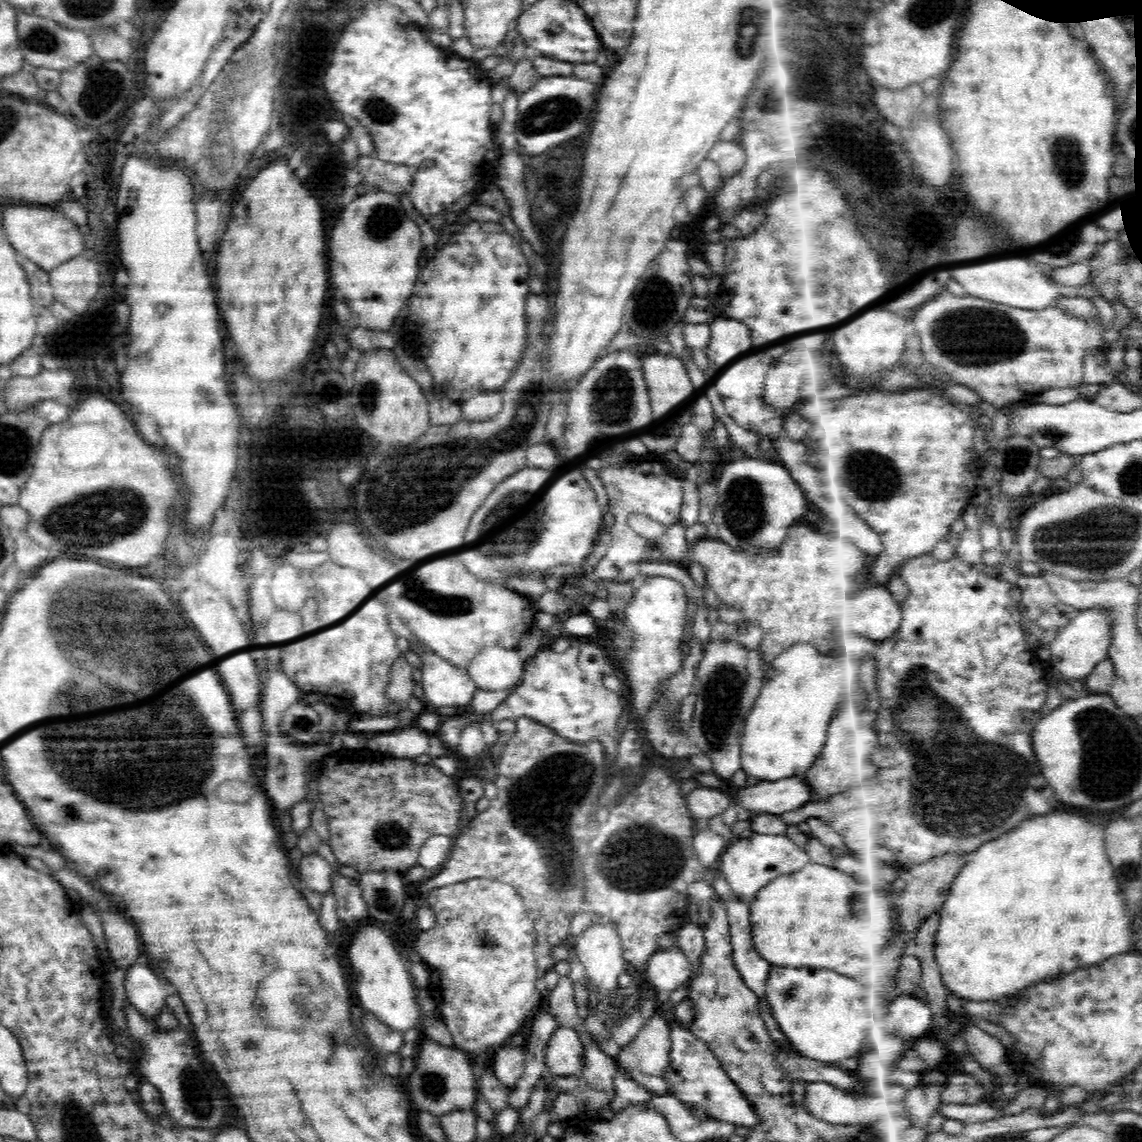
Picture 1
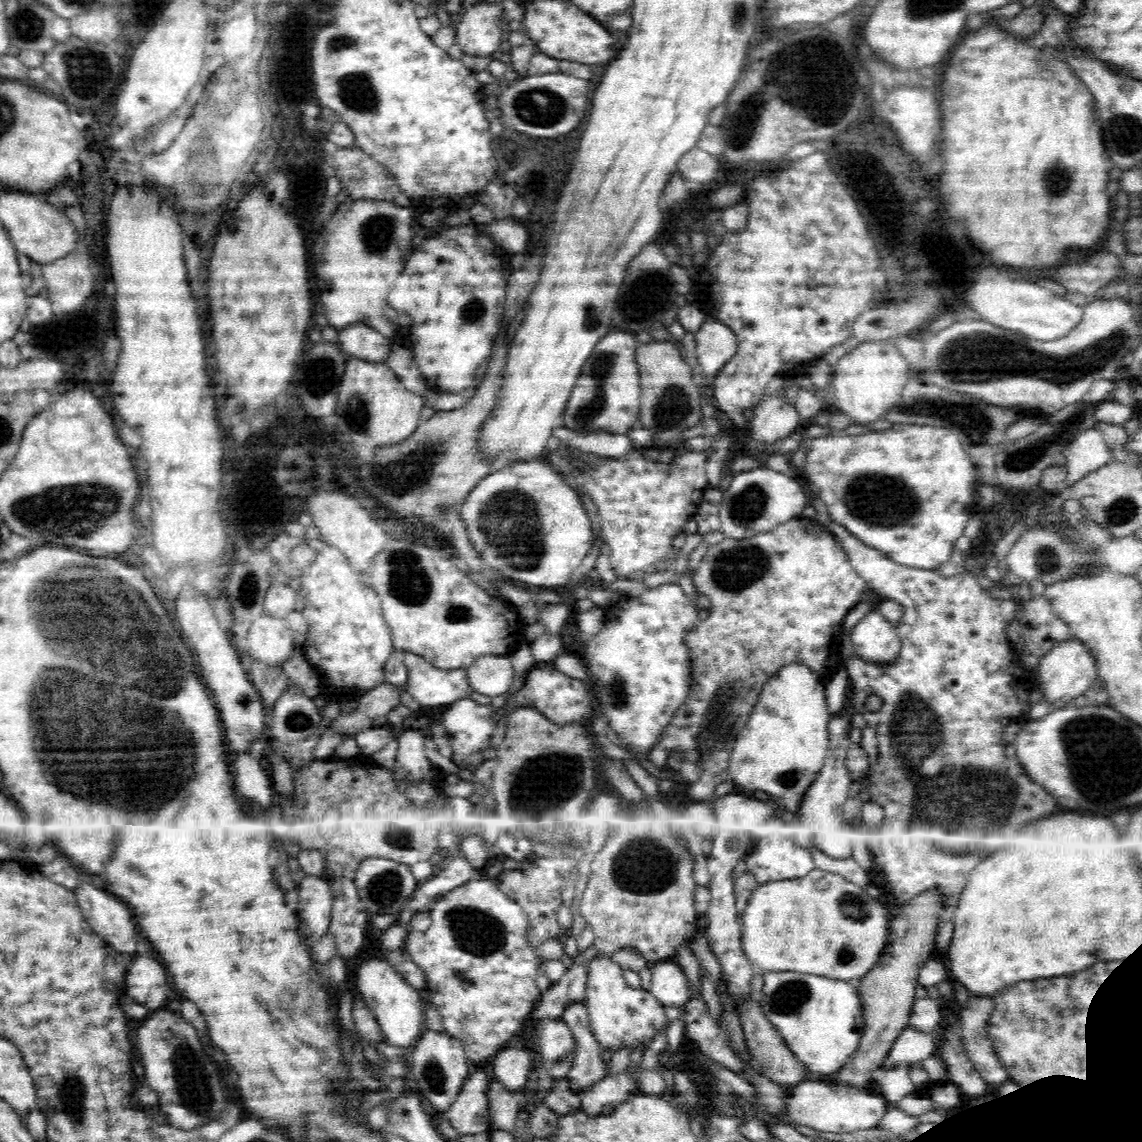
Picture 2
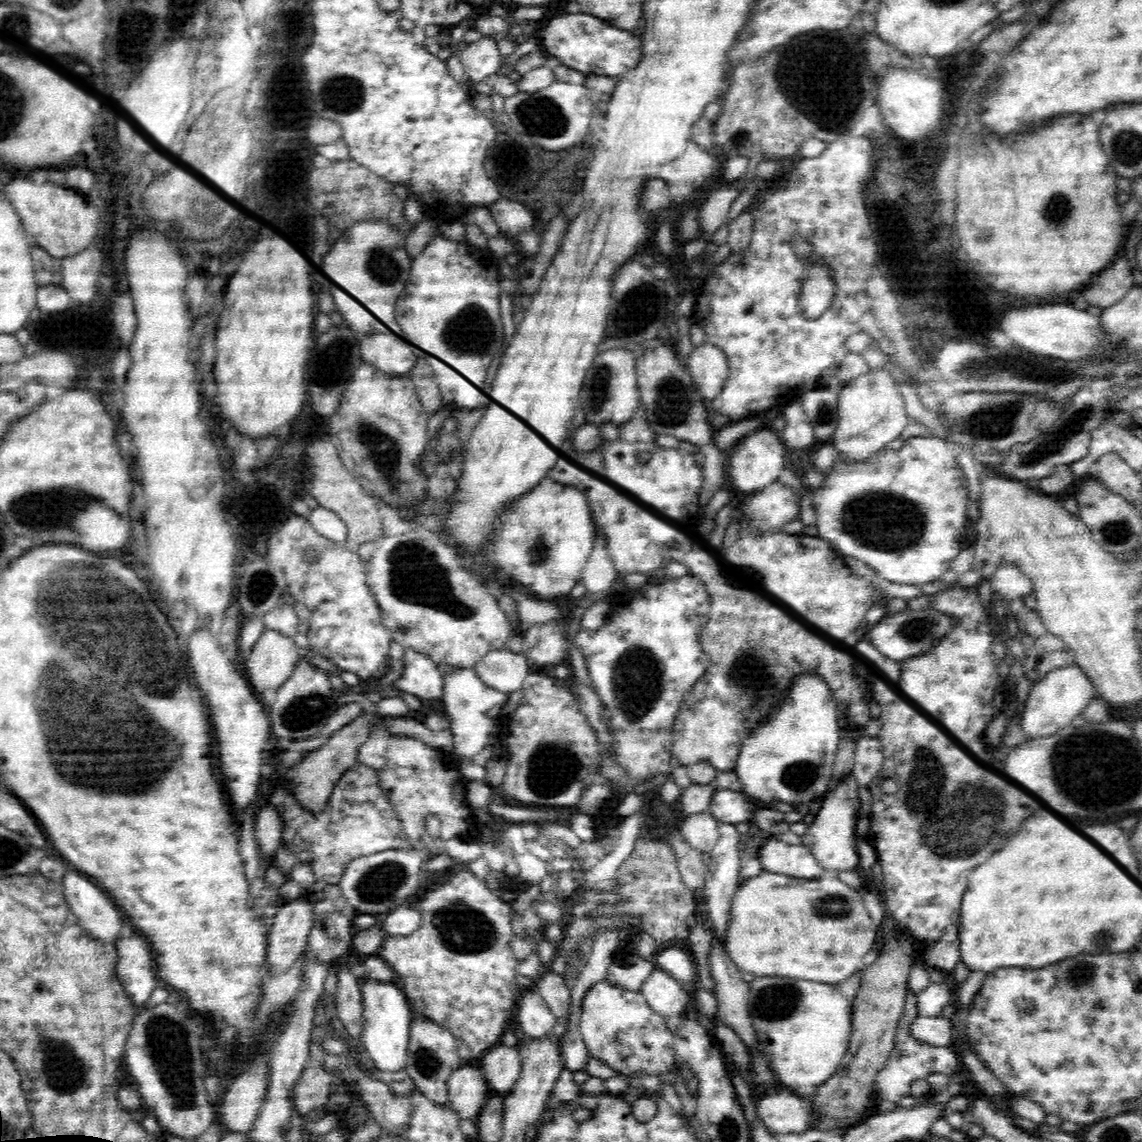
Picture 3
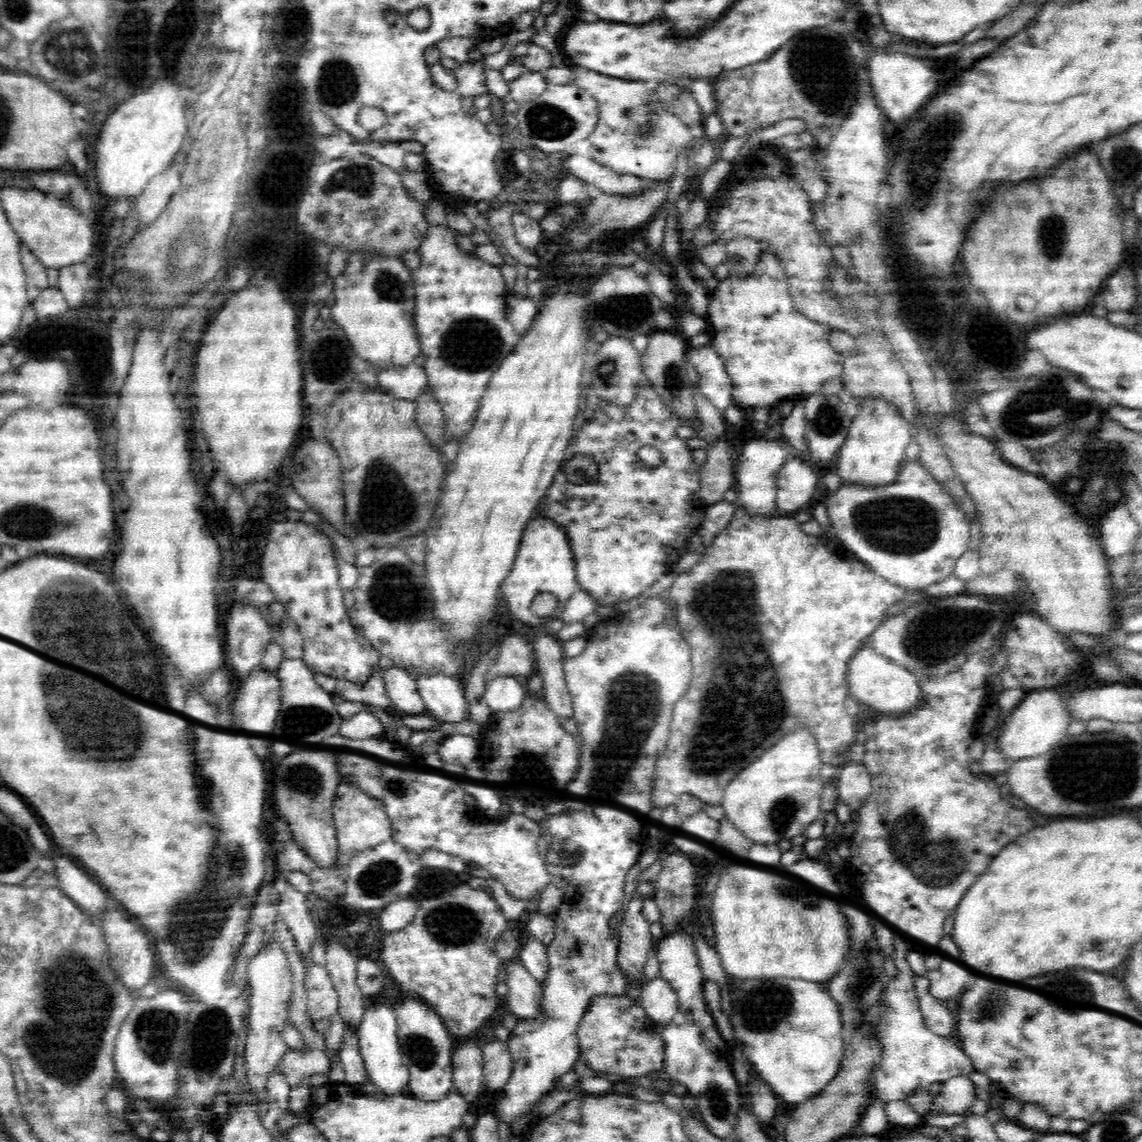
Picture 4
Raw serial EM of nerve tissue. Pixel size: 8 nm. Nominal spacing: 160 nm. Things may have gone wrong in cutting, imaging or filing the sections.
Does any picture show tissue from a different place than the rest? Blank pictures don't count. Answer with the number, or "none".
none

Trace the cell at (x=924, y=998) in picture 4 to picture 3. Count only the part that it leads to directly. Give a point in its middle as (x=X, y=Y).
(x=935, y=1032)

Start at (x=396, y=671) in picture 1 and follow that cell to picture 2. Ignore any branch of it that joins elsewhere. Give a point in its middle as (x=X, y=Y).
(x=378, y=703)

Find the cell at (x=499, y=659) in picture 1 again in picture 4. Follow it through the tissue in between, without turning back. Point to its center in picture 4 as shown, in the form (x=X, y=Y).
(x=504, y=694)

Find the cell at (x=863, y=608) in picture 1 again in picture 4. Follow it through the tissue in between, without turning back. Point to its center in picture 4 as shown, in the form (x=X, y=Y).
(x=877, y=683)

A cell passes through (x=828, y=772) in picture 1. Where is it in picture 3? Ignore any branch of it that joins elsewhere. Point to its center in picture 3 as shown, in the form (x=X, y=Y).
(x=832, y=837)

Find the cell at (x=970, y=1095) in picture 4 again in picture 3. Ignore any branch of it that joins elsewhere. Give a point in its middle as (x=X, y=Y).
(x=866, y=1140)

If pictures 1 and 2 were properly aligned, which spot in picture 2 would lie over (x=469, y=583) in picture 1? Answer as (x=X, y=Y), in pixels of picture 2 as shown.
(x=469, y=590)

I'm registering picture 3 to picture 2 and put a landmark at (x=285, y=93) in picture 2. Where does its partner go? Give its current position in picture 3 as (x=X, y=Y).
(x=284, y=101)

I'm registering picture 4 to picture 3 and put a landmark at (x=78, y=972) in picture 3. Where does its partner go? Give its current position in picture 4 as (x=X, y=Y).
(x=78, y=969)

